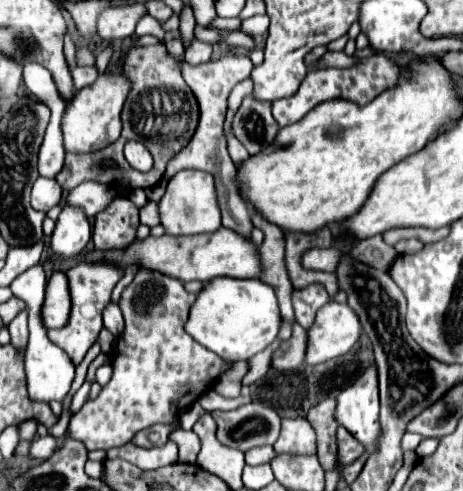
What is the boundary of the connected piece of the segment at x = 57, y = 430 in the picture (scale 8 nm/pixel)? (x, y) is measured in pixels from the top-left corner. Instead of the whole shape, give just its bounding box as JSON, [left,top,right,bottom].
[48,413,71,438]

